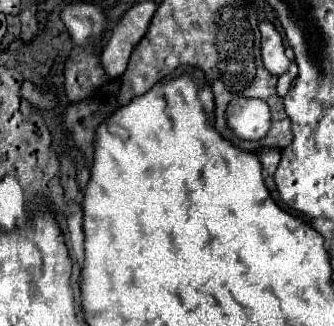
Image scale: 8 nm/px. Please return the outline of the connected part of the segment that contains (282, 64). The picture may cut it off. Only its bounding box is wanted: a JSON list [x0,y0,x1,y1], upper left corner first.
[259,22,291,76]

